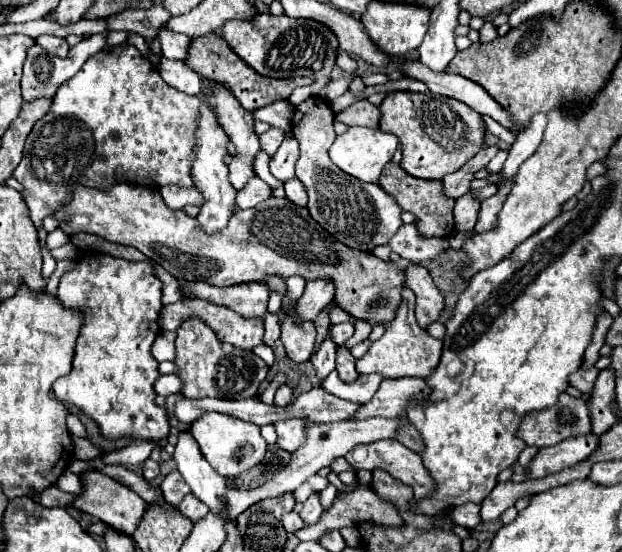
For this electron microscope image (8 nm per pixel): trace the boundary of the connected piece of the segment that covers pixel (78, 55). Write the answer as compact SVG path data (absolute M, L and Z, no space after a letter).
M98 33L98 35L92 35L90 39L82 39L78 45L70 47L70 53L68 53L66 59L48 55L40 45L34 45L30 49L28 57L26 57L26 63L24 63L24 75L22 75L22 97L24 97L24 101L34 101L34 99L40 99L40 97L52 99L56 95L56 89L64 81L74 77L92 53L102 51L104 47L106 47L106 33Z

